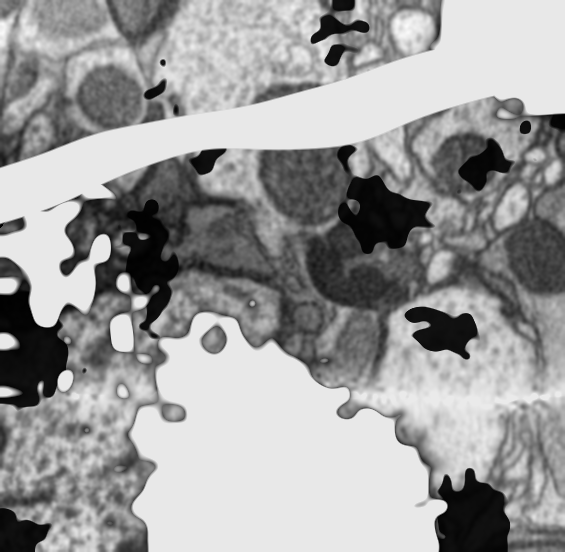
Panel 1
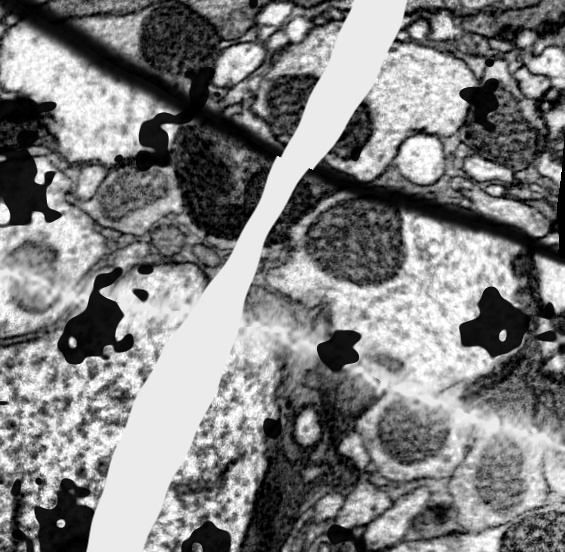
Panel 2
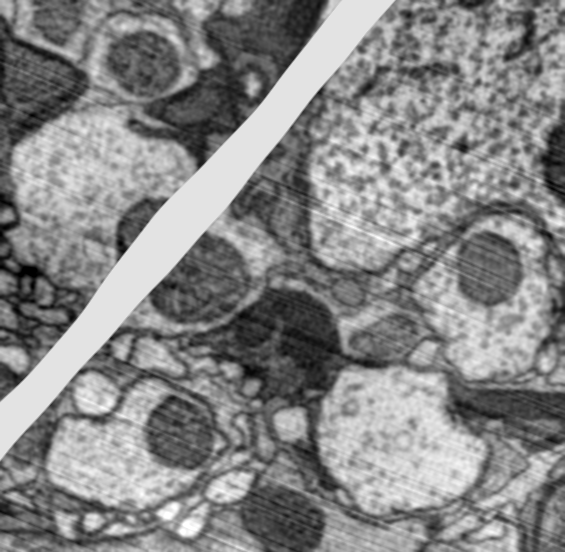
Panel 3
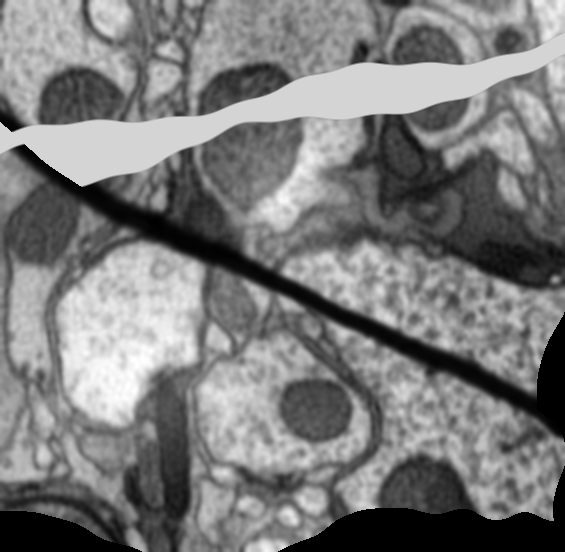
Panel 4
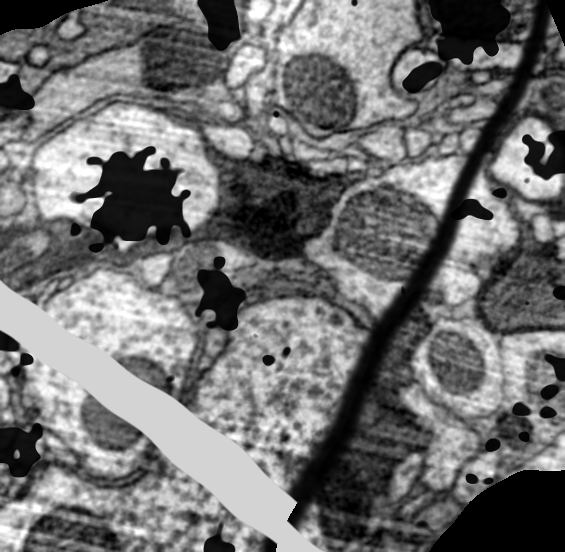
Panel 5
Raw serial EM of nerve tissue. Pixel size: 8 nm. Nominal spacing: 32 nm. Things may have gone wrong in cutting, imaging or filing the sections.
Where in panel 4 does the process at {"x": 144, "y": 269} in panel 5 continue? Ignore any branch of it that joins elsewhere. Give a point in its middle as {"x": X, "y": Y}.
{"x": 216, "y": 339}

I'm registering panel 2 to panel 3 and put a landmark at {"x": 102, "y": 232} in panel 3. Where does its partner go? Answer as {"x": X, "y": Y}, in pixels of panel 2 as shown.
{"x": 422, "y": 251}

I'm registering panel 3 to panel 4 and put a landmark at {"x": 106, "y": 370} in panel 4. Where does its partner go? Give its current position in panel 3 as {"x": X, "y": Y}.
{"x": 434, "y": 463}

